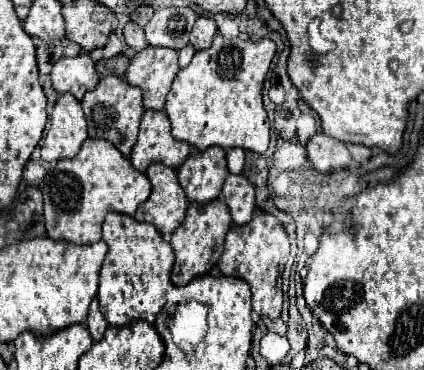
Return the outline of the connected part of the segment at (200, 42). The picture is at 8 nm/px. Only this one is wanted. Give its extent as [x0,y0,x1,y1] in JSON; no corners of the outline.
[190,17,218,51]

